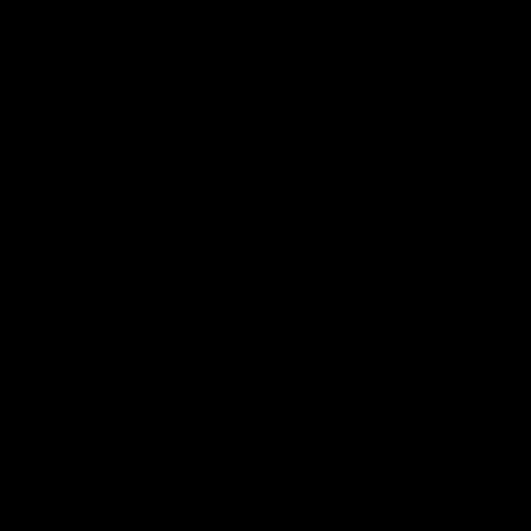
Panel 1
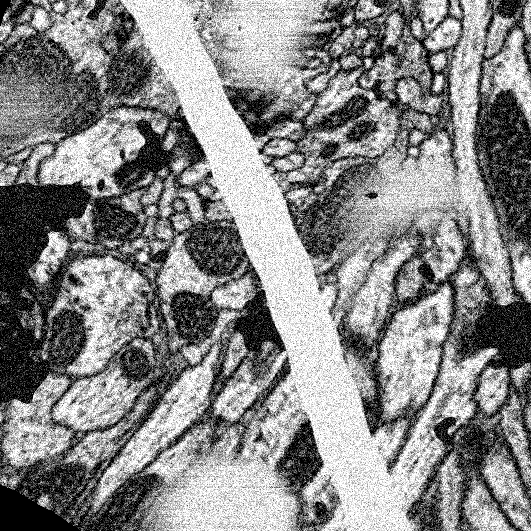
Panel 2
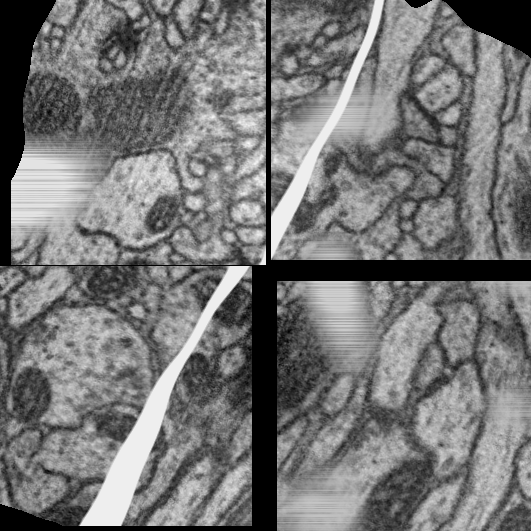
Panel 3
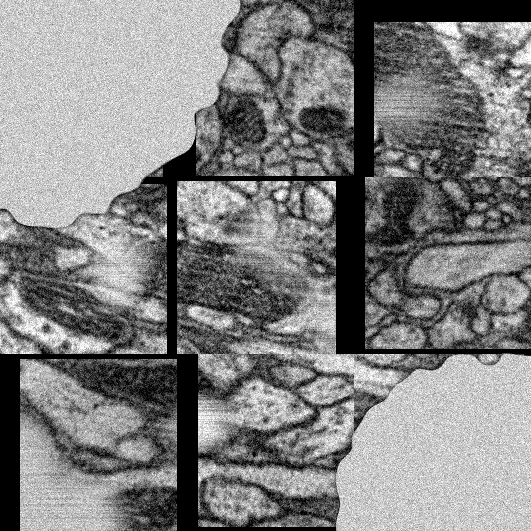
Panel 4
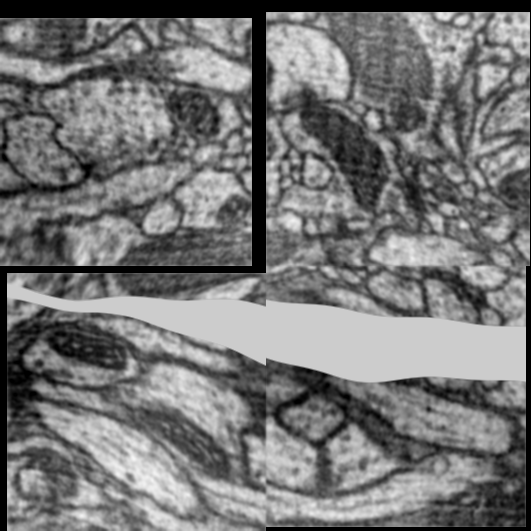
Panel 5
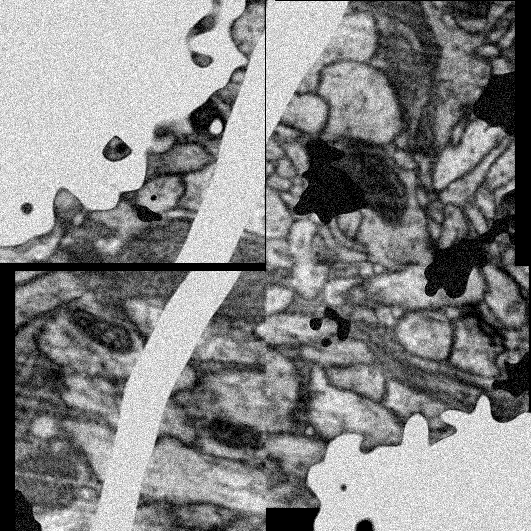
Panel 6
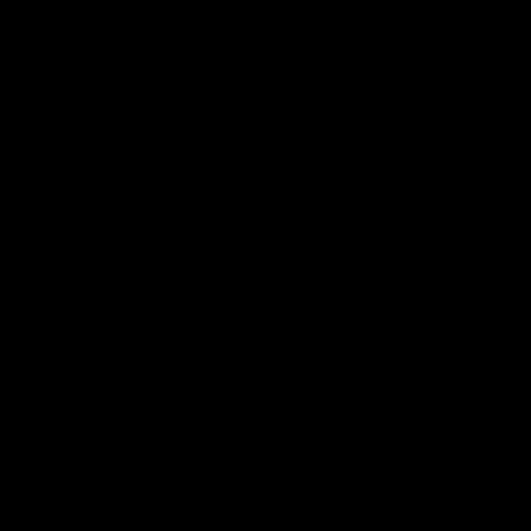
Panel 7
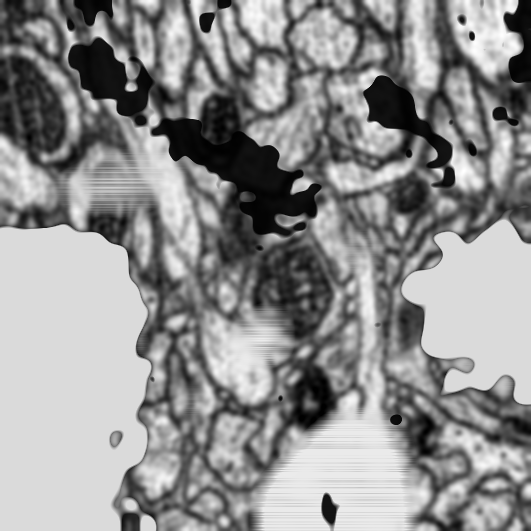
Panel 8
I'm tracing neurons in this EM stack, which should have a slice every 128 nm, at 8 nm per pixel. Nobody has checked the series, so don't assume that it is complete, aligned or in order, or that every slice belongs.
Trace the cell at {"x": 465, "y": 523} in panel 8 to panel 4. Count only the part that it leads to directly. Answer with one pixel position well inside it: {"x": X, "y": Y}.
{"x": 474, "y": 134}

